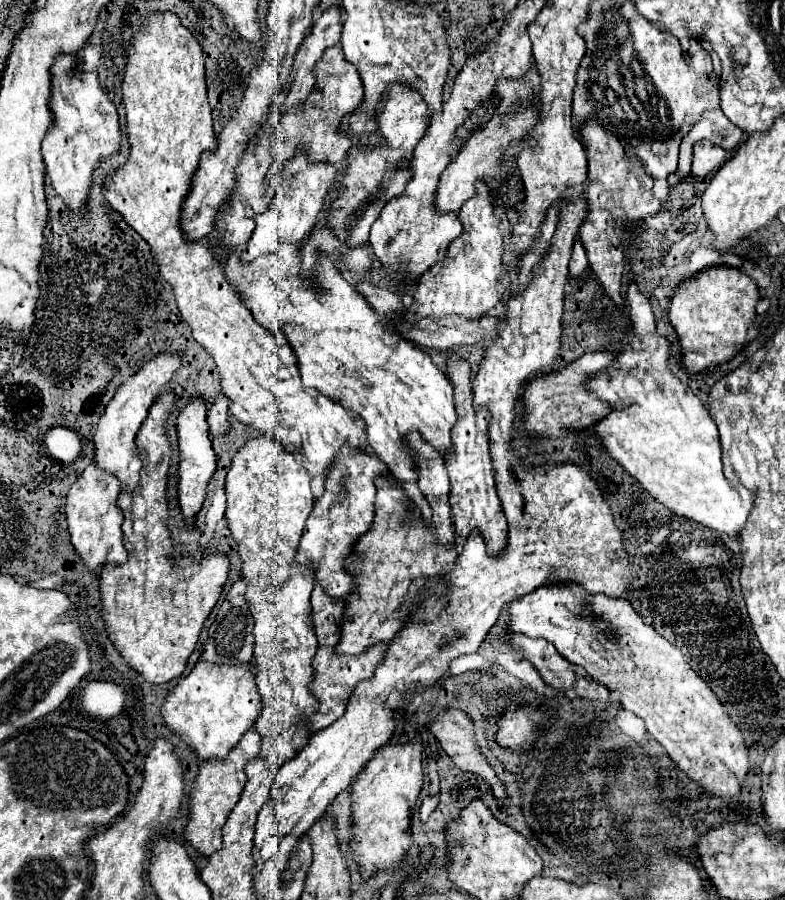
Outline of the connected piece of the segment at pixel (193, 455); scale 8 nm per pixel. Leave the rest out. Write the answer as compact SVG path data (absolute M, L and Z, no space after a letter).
M193 399L177 417L177 435L179 435L179 451L181 451L181 463L179 463L179 503L183 509L183 515L187 521L193 521L195 513L201 509L201 503L205 499L207 483L217 467L215 453L211 449L209 439L209 427L207 427L207 407L203 399Z

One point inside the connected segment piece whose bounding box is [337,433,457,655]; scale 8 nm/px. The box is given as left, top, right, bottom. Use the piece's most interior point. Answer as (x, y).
(391, 559)

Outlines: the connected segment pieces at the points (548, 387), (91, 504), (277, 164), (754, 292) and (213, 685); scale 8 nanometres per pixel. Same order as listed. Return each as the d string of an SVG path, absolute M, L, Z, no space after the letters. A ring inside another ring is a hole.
M585 353L577 361L569 363L565 369L535 377L523 395L525 405L525 427L529 433L541 433L541 435L553 435L561 437L565 429L585 429L595 423L599 423L607 413L611 413L609 401L599 399L593 391L587 387L587 379L595 373L601 373L615 361L613 353Z
M95 461L77 477L73 487L67 493L65 515L69 523L71 543L77 553L83 557L85 565L95 573L105 563L123 563L127 561L127 549L123 543L123 513L117 507L117 497L121 493L121 483L113 473L107 473L97 467Z
M329 47L321 61L315 67L315 87L311 95L299 105L289 109L287 115L283 115L281 125L279 125L279 141L283 141L279 147L275 147L275 161L269 169L271 175L283 175L285 165L295 157L295 153L303 151L307 161L311 163L337 163L343 161L351 141L349 137L339 135L339 125L341 119L355 111L361 105L363 99L363 83L361 81L355 65L345 61L343 51L339 47Z
M715 265L697 273L693 281L685 281L669 303L669 321L683 347L683 365L691 373L699 373L711 365L731 361L739 343L747 339L747 331L755 325L755 305L759 301L759 285L737 267Z
M199 659L191 673L175 685L163 705L167 727L181 735L201 761L223 759L259 717L263 697L255 687L255 675L255 663L251 661L227 665Z

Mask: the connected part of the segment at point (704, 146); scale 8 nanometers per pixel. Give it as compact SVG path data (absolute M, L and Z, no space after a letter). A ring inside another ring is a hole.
M703 139L693 145L693 165L691 175L693 177L711 177L727 159L727 151L713 145L711 141Z

